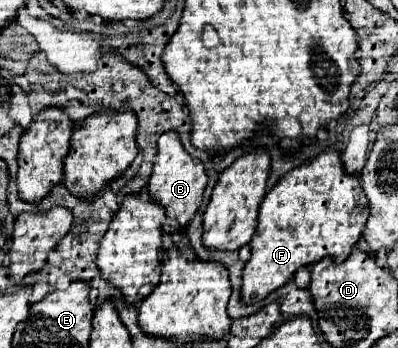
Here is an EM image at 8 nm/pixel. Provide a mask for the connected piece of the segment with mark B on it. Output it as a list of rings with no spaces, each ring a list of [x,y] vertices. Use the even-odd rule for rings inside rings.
[[[175,132],[163,134],[159,138],[159,152],[157,152],[153,174],[151,174],[149,186],[147,186],[149,198],[153,198],[153,202],[157,202],[159,206],[165,208],[167,220],[163,224],[163,234],[179,232],[191,224],[191,220],[201,204],[205,186],[207,186],[207,174],[205,174],[203,164],[185,152],[185,148],[181,146],[179,136]]]

